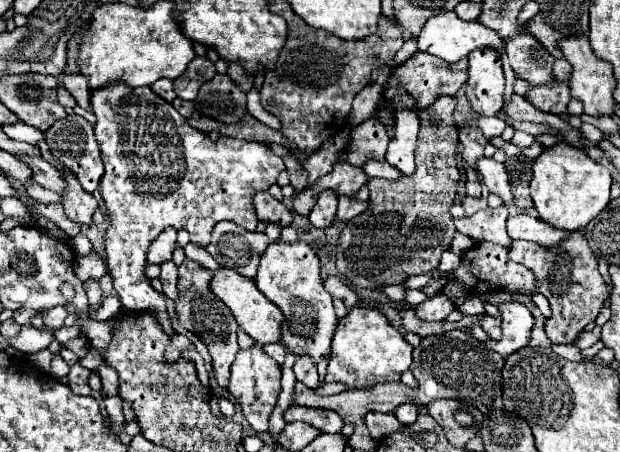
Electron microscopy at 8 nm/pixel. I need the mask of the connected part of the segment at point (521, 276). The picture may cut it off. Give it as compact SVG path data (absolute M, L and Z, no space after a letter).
M479 243L479 247L469 249L463 257L457 269L443 273L441 277L435 277L427 283L427 287L423 287L423 293L427 293L429 297L435 297L439 293L443 293L445 285L449 281L459 281L463 287L467 287L467 293L475 293L475 295L485 295L489 291L499 291L499 289L507 289L511 293L523 293L523 295L535 295L535 289L539 285L539 281L535 279L533 271L523 267L521 263L515 263L509 259L509 249L503 245L495 245L495 243Z

